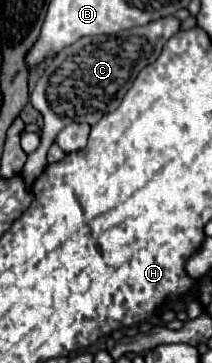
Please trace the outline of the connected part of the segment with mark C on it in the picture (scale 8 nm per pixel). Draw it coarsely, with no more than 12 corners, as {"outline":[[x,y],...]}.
{"outline":[[180,21],[82,37],[30,93],[42,113],[26,187],[70,123],[94,125],[122,103]]}

